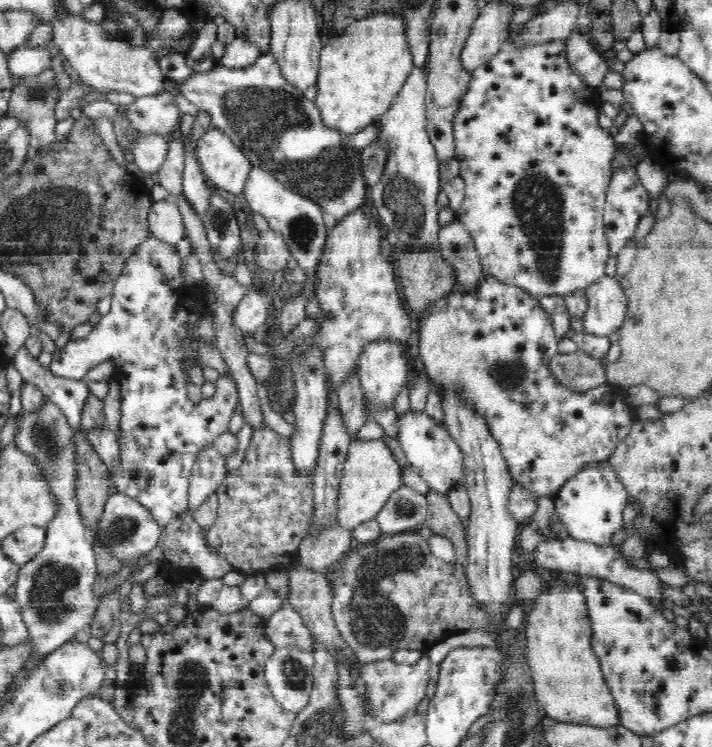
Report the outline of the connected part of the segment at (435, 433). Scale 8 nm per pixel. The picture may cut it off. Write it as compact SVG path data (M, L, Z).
M409 410L401 419L398 418L397 440L412 466L431 491L446 495L458 486L468 486L468 470L466 457L459 444L451 437L443 423L425 413L425 411Z

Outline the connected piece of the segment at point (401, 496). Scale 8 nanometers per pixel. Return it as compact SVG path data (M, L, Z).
M401 484L400 488L388 497L386 505L380 509L374 520L384 534L418 531L426 525L427 508L425 494L413 492Z

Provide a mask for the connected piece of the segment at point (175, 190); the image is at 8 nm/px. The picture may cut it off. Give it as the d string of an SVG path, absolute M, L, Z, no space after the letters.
M178 136L169 142L167 158L158 172L159 185L172 196L183 193L183 170L185 166L185 142Z

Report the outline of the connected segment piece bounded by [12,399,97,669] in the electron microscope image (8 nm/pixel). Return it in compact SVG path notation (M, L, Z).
M48 399L38 408L38 412L21 412L22 420L12 443L16 443L22 451L28 453L36 465L42 469L48 479L50 493L56 497L58 511L46 526L45 545L33 559L19 566L19 576L15 582L16 603L20 606L20 615L29 631L29 641L33 644L35 654L29 661L32 668L38 666L36 660L54 652L56 648L75 639L75 634L88 629L96 614L97 601L93 594L94 580L97 576L95 549L82 522L77 504L75 504L76 465L74 462L75 444L73 444L73 428L68 424L66 415Z

